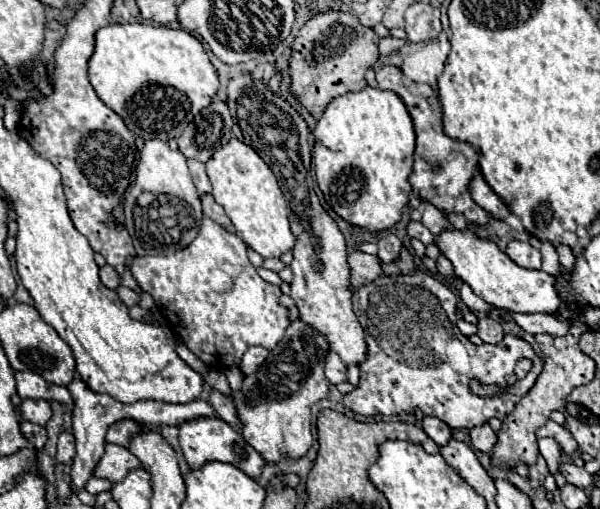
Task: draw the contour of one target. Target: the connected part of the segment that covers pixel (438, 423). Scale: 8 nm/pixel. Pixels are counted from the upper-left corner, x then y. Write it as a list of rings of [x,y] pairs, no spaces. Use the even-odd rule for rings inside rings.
[[[423,417],[423,431],[437,443],[437,445],[447,445],[447,441],[451,439],[451,429],[449,425],[445,425],[441,419],[437,417]]]

